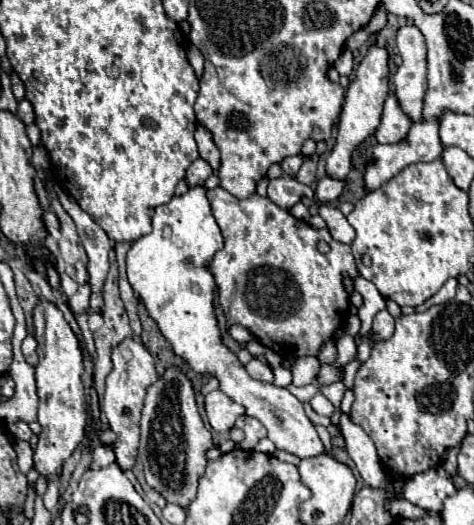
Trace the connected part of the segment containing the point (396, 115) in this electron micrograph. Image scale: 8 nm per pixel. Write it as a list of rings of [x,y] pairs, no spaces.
[[[389,93],[387,101],[385,101],[385,109],[383,109],[383,117],[381,117],[381,125],[375,133],[377,141],[383,145],[395,145],[401,143],[407,133],[411,129],[411,121],[409,117],[397,107],[397,99],[393,93]]]

